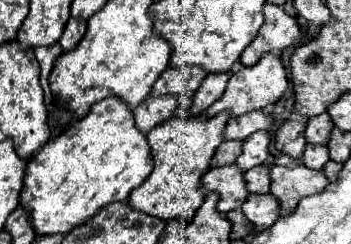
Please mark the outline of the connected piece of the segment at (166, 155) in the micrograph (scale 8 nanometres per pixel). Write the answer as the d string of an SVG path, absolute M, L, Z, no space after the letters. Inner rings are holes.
M206 75L198 91L194 93L192 105L186 109L184 115L180 115L184 119L168 119L166 123L154 127L146 135L152 151L154 169L150 177L138 189L134 189L126 199L130 209L158 217L162 221L170 221L178 217L180 219L194 217L196 209L202 205L202 199L204 199L204 191L200 189L200 179L210 169L210 159L216 147L222 143L224 127L230 119L230 113L218 113L212 119L200 119L196 115L202 115L214 101L222 97L228 79L230 75Z

